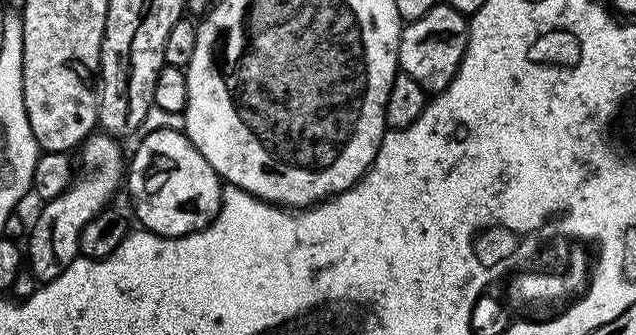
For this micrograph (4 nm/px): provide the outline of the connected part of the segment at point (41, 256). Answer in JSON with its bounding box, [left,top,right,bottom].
[25,132,125,283]

